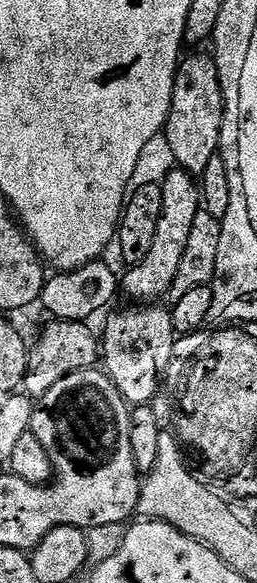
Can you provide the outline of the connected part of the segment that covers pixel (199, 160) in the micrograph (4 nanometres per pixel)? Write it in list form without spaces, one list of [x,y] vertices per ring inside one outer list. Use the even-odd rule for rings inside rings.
[[[210,55],[187,56],[177,68],[168,121],[162,134],[163,140],[168,140],[168,149],[176,160],[173,162],[179,168],[193,175],[204,174],[207,164],[218,153],[223,113],[223,87],[215,58]]]

